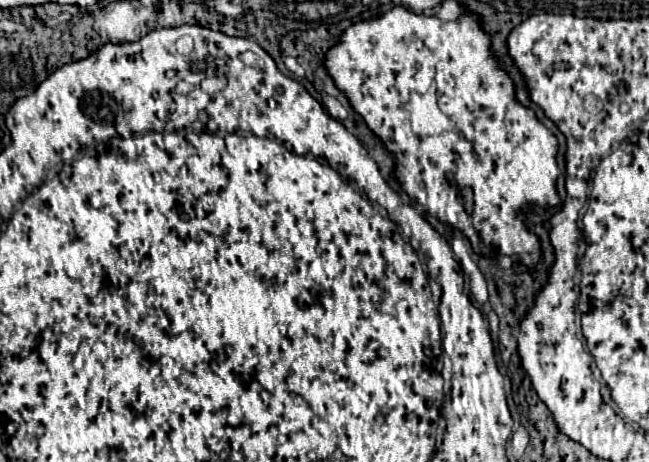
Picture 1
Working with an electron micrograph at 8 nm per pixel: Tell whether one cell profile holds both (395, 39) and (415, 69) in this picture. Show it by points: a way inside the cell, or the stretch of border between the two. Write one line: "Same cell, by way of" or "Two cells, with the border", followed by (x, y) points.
Same cell, by way of (400, 53)

